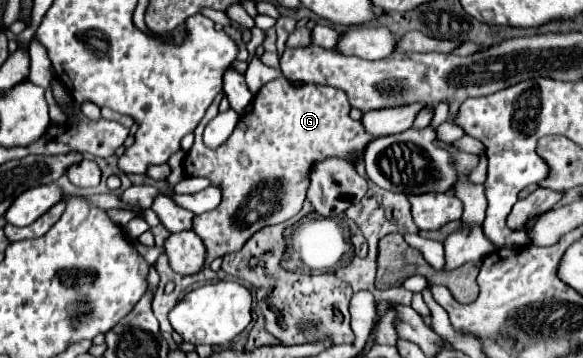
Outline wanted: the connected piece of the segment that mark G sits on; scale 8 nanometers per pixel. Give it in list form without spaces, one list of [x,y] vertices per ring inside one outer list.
[[[279,77],[275,81],[265,83],[259,89],[259,93],[255,95],[255,109],[249,115],[243,115],[239,119],[231,137],[219,149],[207,149],[201,141],[201,135],[208,122],[219,113],[221,97],[223,97],[223,93],[219,93],[215,97],[215,101],[207,109],[203,121],[197,125],[195,143],[185,155],[185,171],[195,171],[193,175],[207,177],[211,181],[211,185],[217,185],[223,191],[223,201],[217,209],[205,215],[196,215],[193,219],[192,230],[197,235],[201,235],[201,241],[205,243],[205,249],[207,249],[207,257],[205,257],[207,267],[215,257],[223,257],[225,253],[239,251],[245,245],[245,241],[253,233],[263,229],[265,225],[277,225],[277,223],[283,223],[283,221],[291,219],[293,215],[297,215],[305,201],[307,173],[309,173],[311,165],[315,165],[317,161],[321,161],[329,155],[347,159],[347,155],[351,151],[359,153],[359,157],[361,157],[365,145],[373,139],[369,133],[365,133],[365,129],[359,121],[353,121],[349,117],[351,105],[343,91],[339,91],[335,87],[325,87],[325,85],[303,85],[297,89],[285,77]]]

